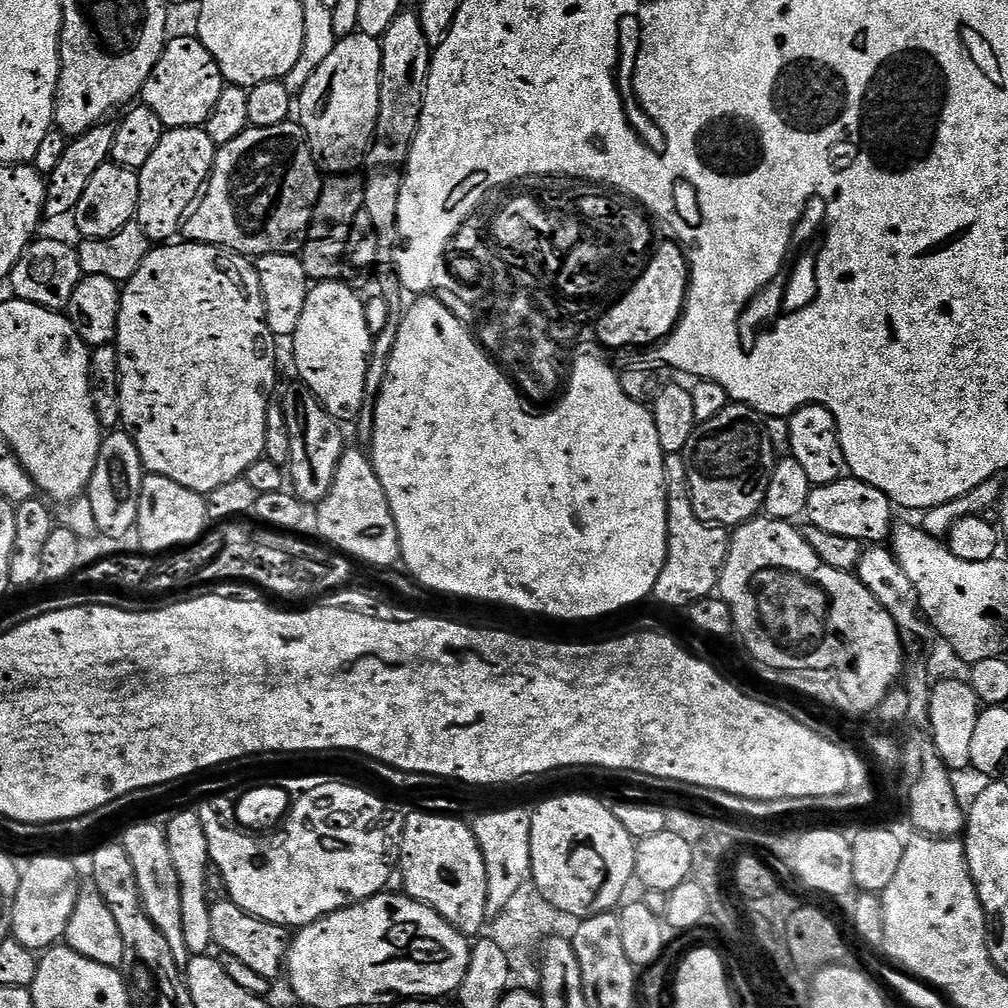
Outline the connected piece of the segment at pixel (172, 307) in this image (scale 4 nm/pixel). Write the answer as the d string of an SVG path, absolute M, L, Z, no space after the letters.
M168 242L149 251L148 257L123 285L120 294L120 313L116 331L116 353L120 359L120 418L123 427L131 432L140 451L145 469L153 476L165 476L186 490L207 494L226 486L226 482L241 479L254 461L265 455L266 430L268 429L268 395L276 388L276 344L268 319L260 279L256 265L249 257L220 248L216 244L193 244L191 242Z

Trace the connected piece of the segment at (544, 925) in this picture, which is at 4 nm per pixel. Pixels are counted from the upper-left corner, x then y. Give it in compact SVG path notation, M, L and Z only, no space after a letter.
M529 882L515 891L510 902L506 903L498 915L490 920L490 939L498 942L500 949L506 954L506 962L510 962L510 989L537 991L540 987L540 968L532 959L537 959L538 947L557 931L558 913L550 902Z

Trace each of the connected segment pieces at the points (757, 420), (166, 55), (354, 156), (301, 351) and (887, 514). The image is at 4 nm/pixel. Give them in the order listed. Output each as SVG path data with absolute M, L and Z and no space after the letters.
M729 402L726 410L710 422L697 424L690 442L682 453L688 471L688 496L694 506L694 514L708 524L739 526L753 519L763 509L766 486L770 486L772 470L778 453L772 449L772 436L768 433L765 417L755 412L748 404Z
M199 37L176 38L165 43L163 54L144 84L141 99L169 128L203 127L214 110L226 81L213 55Z
M359 30L351 36L341 36L336 41L334 50L310 74L310 82L298 93L298 122L304 127L308 136L308 143L316 153L319 163L329 173L348 174L361 167L362 161L367 157L376 135L376 123L380 113L380 75L382 74L381 41L374 36L368 36Z
M343 279L321 280L309 287L306 310L302 310L302 319L298 322L298 330L290 338L290 344L292 356L296 359L296 372L300 375L297 377L320 399L324 409L334 419L352 422L365 411L367 370L372 358L374 335L367 325L365 301L350 285L344 283Z
M841 478L829 484L817 484L808 499L806 520L818 530L830 530L830 534L843 534L846 538L858 538L876 546L889 539L894 528L892 499L882 490L855 478Z

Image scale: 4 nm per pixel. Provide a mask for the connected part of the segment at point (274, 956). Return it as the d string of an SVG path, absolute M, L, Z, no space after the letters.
M223 898L211 905L208 910L208 921L212 927L212 942L219 951L226 956L238 958L245 966L250 966L254 974L262 974L262 978L270 981L281 975L288 958L288 945L290 943L289 929L280 928L276 924L266 922L249 912L243 912L231 899Z

